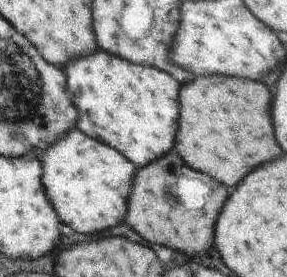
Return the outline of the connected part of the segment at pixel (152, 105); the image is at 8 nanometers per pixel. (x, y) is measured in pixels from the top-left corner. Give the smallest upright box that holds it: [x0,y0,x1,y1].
[63,50,179,169]

